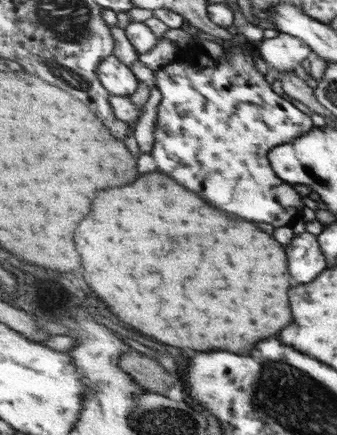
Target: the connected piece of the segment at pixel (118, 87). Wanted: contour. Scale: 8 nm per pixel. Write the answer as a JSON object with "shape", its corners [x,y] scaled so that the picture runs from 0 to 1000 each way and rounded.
{"shape":[[[315,131],[294,152],[291,170],[329,218],[371,223],[395,218],[412,205],[401,168],[353,131]]]}

